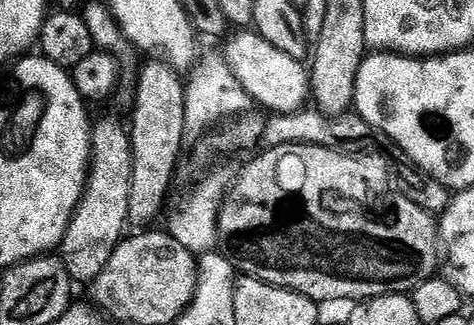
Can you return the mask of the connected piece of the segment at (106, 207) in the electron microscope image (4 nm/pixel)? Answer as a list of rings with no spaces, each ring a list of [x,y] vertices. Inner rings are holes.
[[[102,119],[92,127],[92,160],[86,192],[60,244],[60,258],[75,284],[93,284],[111,260],[129,224],[129,187],[132,185],[131,132],[114,119]]]

